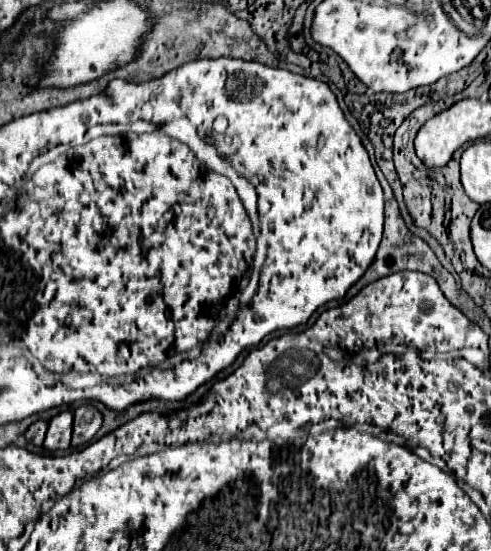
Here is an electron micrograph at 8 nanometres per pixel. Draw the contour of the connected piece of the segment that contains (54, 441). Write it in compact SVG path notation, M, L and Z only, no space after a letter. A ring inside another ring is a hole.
M61 412L61 414L57 414L57 416L49 422L43 448L49 450L49 452L69 448L71 432L73 432L73 414L71 414L71 412Z

